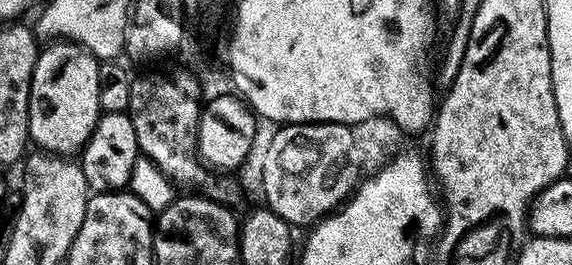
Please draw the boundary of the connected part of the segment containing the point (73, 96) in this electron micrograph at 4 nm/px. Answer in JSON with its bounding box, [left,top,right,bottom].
[28,41,101,156]

